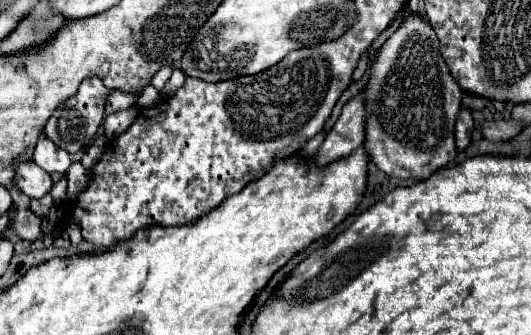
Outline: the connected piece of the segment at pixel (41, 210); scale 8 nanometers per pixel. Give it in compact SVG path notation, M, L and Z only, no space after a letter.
M47 195L47 197L39 199L39 201L31 201L31 211L33 211L37 217L45 217L45 215L49 213L51 205L53 205L53 197Z

